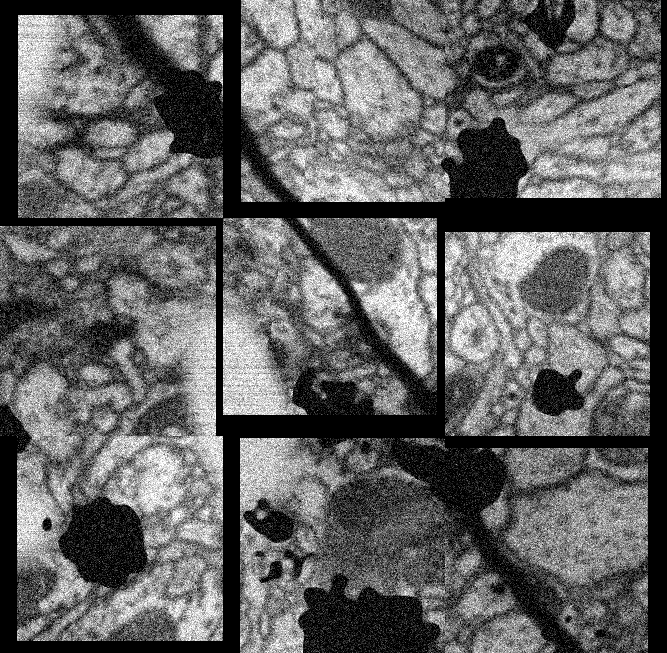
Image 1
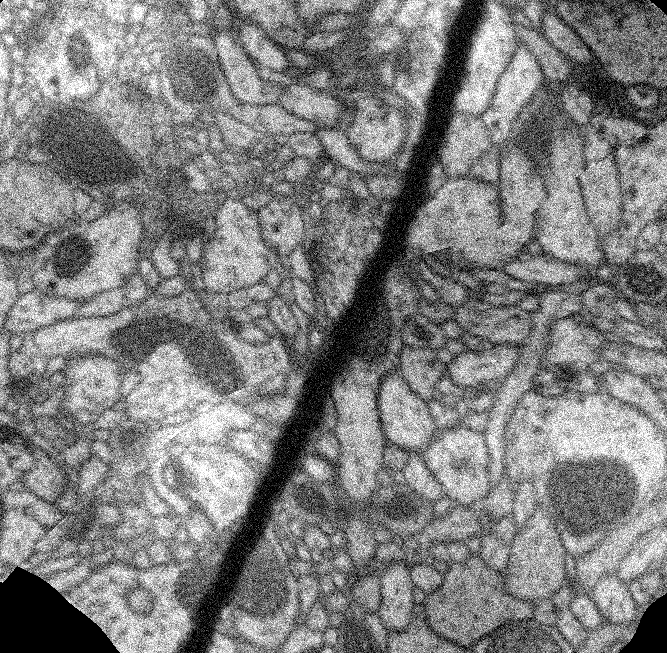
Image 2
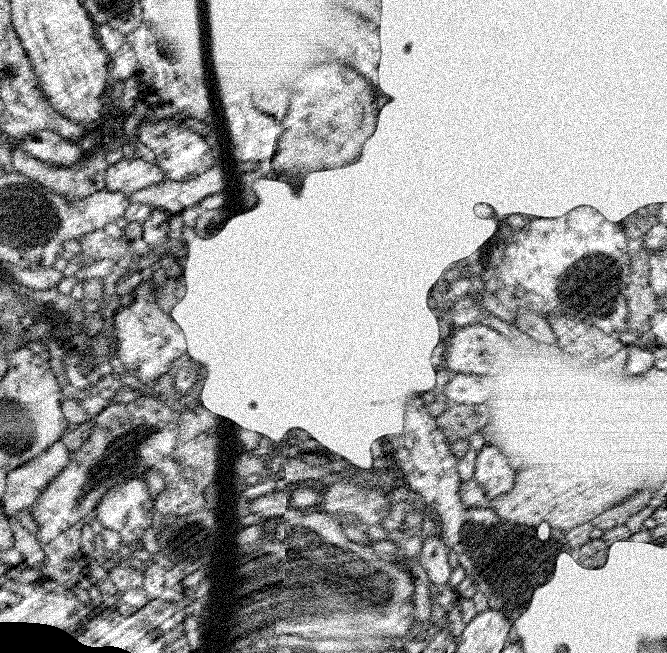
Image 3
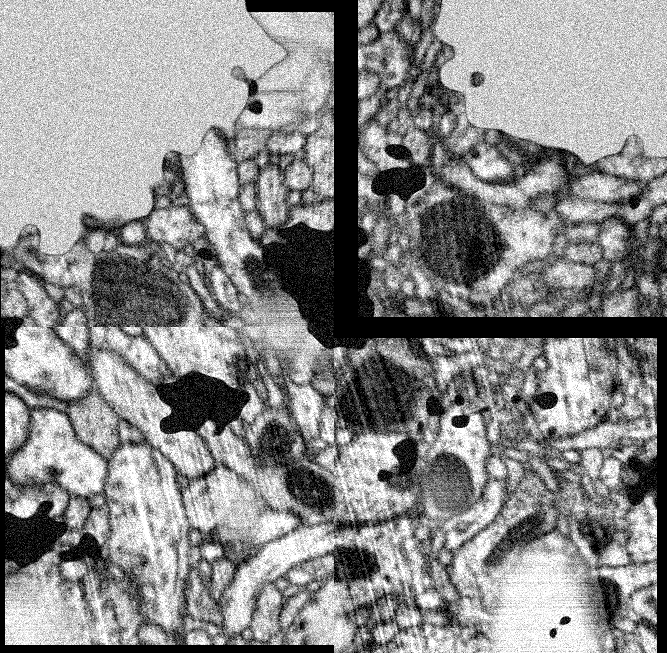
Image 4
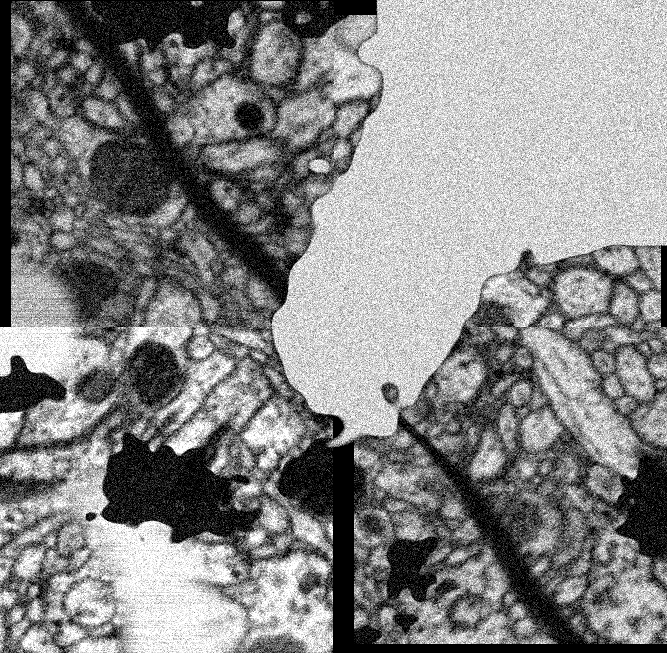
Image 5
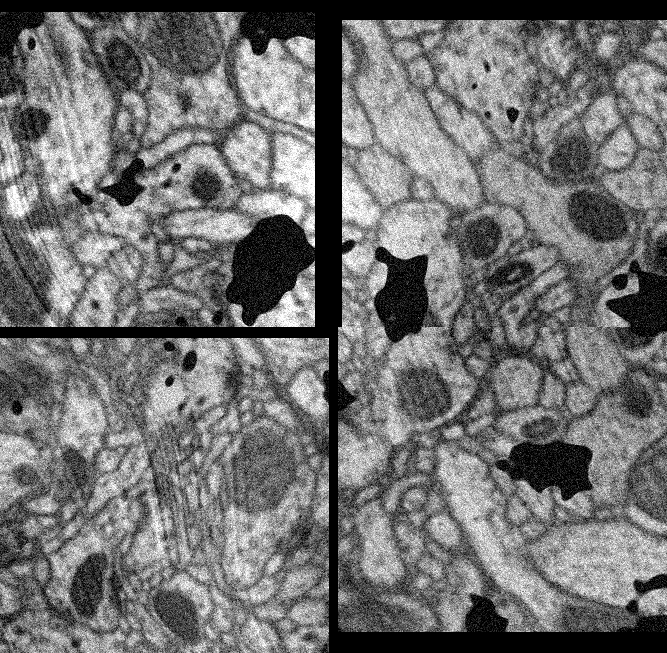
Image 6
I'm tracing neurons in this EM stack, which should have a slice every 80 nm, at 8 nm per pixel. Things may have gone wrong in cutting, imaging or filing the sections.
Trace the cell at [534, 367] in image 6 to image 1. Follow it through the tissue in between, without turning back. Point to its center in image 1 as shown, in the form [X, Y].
[472, 332]

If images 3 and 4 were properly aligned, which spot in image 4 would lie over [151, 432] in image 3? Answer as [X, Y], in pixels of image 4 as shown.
[565, 498]

